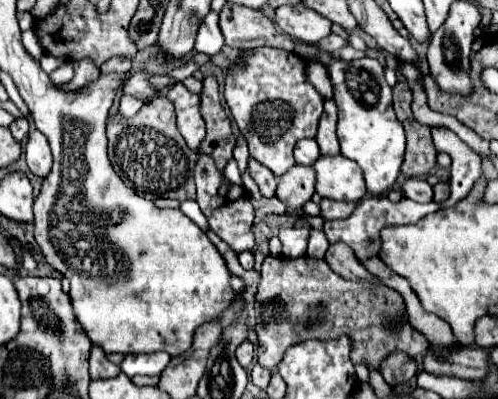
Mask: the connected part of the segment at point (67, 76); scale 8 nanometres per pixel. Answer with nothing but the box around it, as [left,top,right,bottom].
[51,61,73,83]

